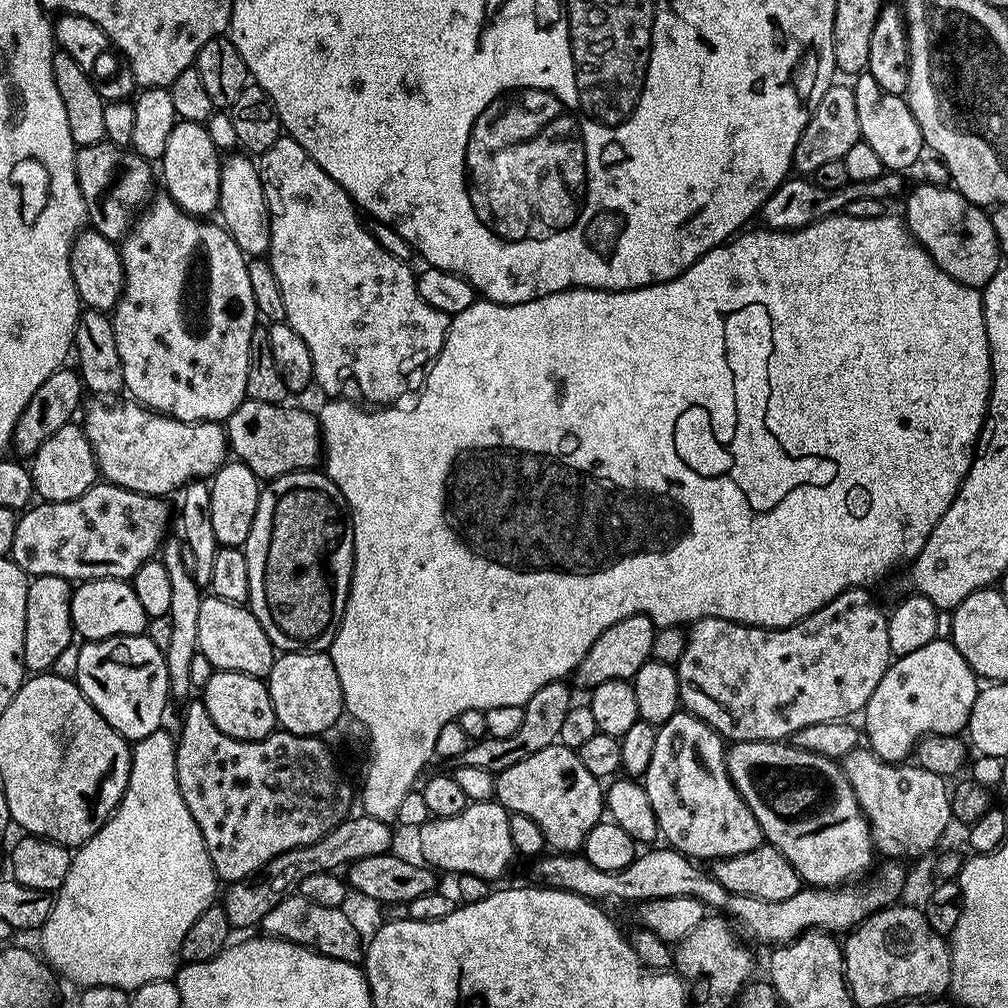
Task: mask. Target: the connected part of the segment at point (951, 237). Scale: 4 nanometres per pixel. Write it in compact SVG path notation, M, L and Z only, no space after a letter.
M920 184L907 193L902 219L912 237L934 258L950 278L980 290L994 278L1002 266L998 238L994 236L992 217L981 205L971 204L951 186Z

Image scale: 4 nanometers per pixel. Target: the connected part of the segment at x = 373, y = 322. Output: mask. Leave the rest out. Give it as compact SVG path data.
M281 135L280 140L274 142L274 146L270 146L270 150L259 153L258 167L268 203L268 215L272 217L272 237L266 260L272 263L272 276L276 279L276 288L280 291L280 304L284 307L283 319L298 334L298 338L306 342L310 350L315 387L320 387L324 392L332 392L328 394L336 394L339 393L336 391L343 386L344 380L353 380L357 390L372 403L369 405L388 406L399 401L396 399L403 394L404 387L408 384L408 372L414 371L415 368L423 369L425 365L435 360L436 355L442 350L450 327L450 316L423 300L416 285L417 277L408 269L409 265L382 249L379 242L372 237L369 225L360 224L361 213L346 194L346 190L342 190L342 186L338 186L338 182L334 182L334 178L330 178L330 174L326 174L326 170L322 170L322 166L318 166L318 162L314 162L314 158L310 158L310 154L306 154L306 150L302 150L302 146L298 146L298 142L291 136Z

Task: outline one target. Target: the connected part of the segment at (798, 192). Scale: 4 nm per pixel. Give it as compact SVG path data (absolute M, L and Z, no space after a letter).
M886 170L878 178L874 178L870 182L849 182L846 186L842 186L838 190L830 190L819 188L817 184L813 184L808 178L789 178L778 186L778 190L774 190L774 194L770 194L770 198L766 198L762 209L762 217L764 216L763 227L773 232L797 232L800 228L811 228L814 222L819 220L827 220L830 216L843 213L847 204L852 204L855 200L896 200L899 201L905 195L904 188L905 177L901 173Z

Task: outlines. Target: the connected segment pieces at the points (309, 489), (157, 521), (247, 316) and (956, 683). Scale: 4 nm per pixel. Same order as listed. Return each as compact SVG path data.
M320 470L291 472L269 480L260 489L260 509L254 514L250 534L242 545L250 570L247 607L266 630L273 649L280 652L323 652L331 649L344 617L348 591L354 579L354 517L343 494Z
M97 482L86 494L66 502L33 503L16 521L10 558L29 578L60 576L69 582L131 581L134 573L159 553L166 539L168 508L164 503L161 497L143 496L141 492L131 492L107 482Z
M166 194L153 199L132 221L132 227L124 235L119 245L122 266L124 267L124 289L120 295L120 301L110 313L112 329L114 330L114 342L118 342L118 358L122 358L122 378L127 395L135 403L159 412L162 416L169 416L182 422L198 422L199 420L227 421L234 410L248 395L246 390L246 374L248 373L248 359L250 358L250 338L253 330L258 326L256 320L256 292L252 289L252 276L248 273L249 261L244 252L238 250L234 238L219 223L208 224L207 219L191 216L184 212Z
M932 640L926 646L912 651L905 656L895 657L892 665L882 674L882 682L870 694L870 702L862 713L862 732L866 737L867 747L884 760L904 762L913 755L916 743L924 736L946 734L955 736L963 733L968 726L971 708L974 706L978 691L978 677L972 668L958 654L951 640Z

